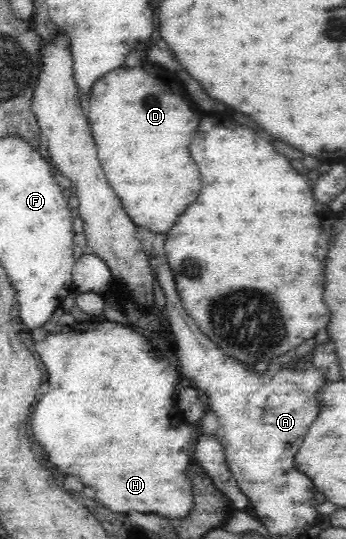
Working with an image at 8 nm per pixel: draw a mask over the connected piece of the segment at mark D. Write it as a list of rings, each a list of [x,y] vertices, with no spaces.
[[[143,63],[135,67],[124,64],[98,78],[87,96],[88,122],[98,147],[98,158],[108,177],[108,182],[114,188],[115,194],[122,199],[124,209],[136,226],[156,234],[167,234],[170,226],[174,226],[174,222],[190,206],[190,202],[196,200],[202,188],[200,172],[188,152],[190,138],[198,126],[198,116],[190,108],[190,102],[182,96],[184,88],[174,78],[176,78],[174,74],[166,74],[156,66],[150,66],[148,70]]]

